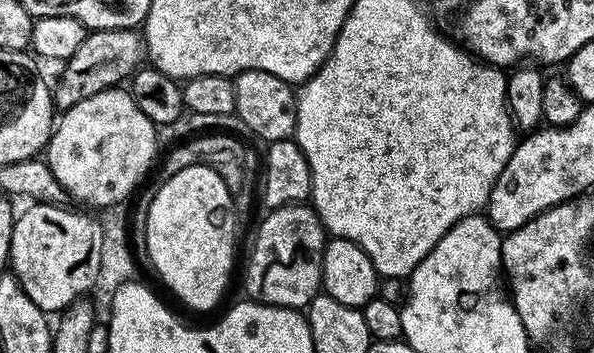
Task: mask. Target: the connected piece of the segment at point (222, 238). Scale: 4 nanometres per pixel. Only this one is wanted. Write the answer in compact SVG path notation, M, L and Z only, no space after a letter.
M205 166L182 168L178 176L170 176L158 188L146 216L147 261L152 262L160 278L192 310L212 310L220 302L228 277L232 274L232 261L236 258L236 217L230 192L222 184L222 176Z

